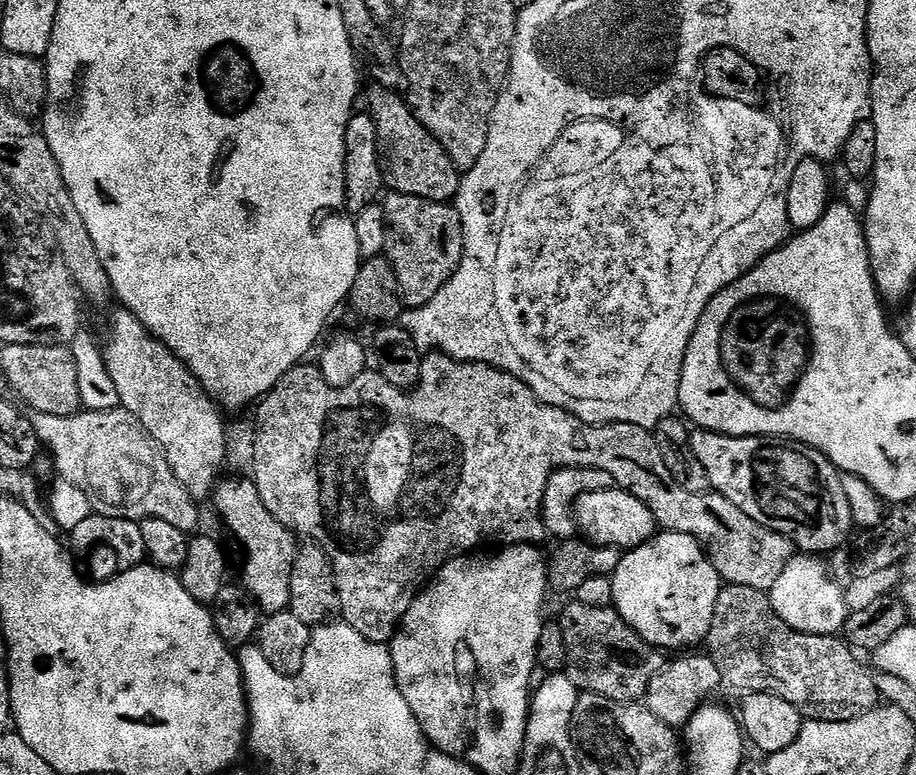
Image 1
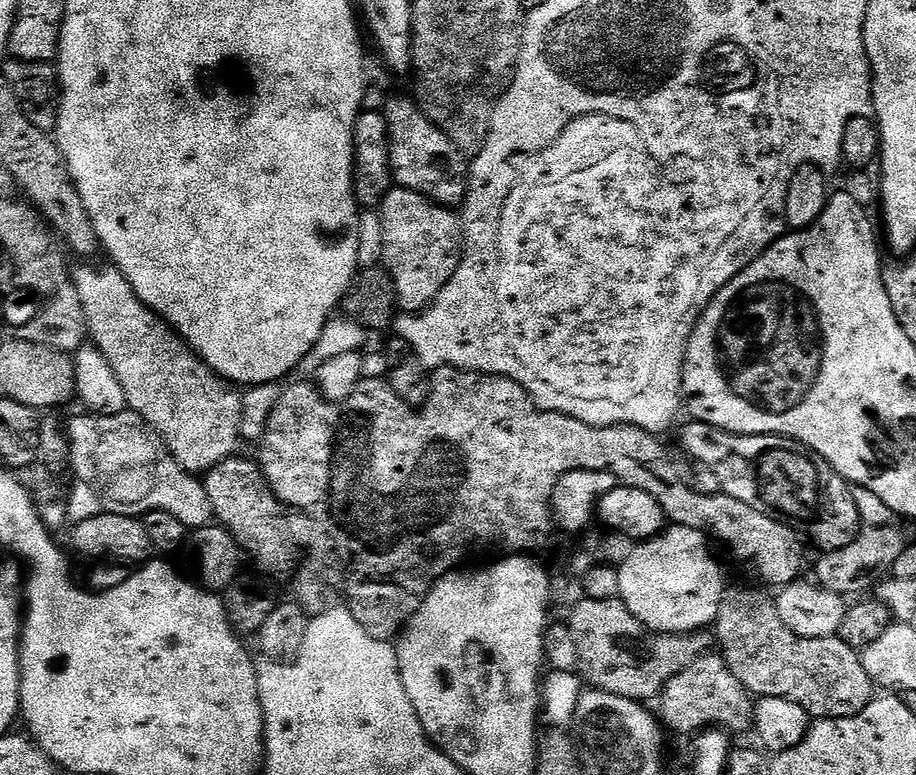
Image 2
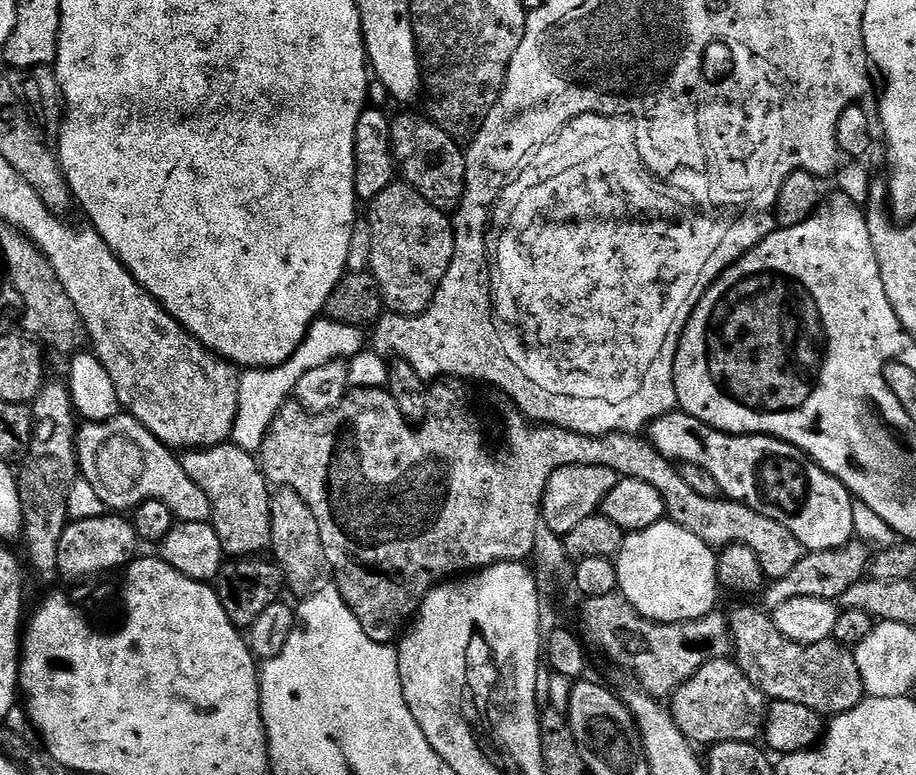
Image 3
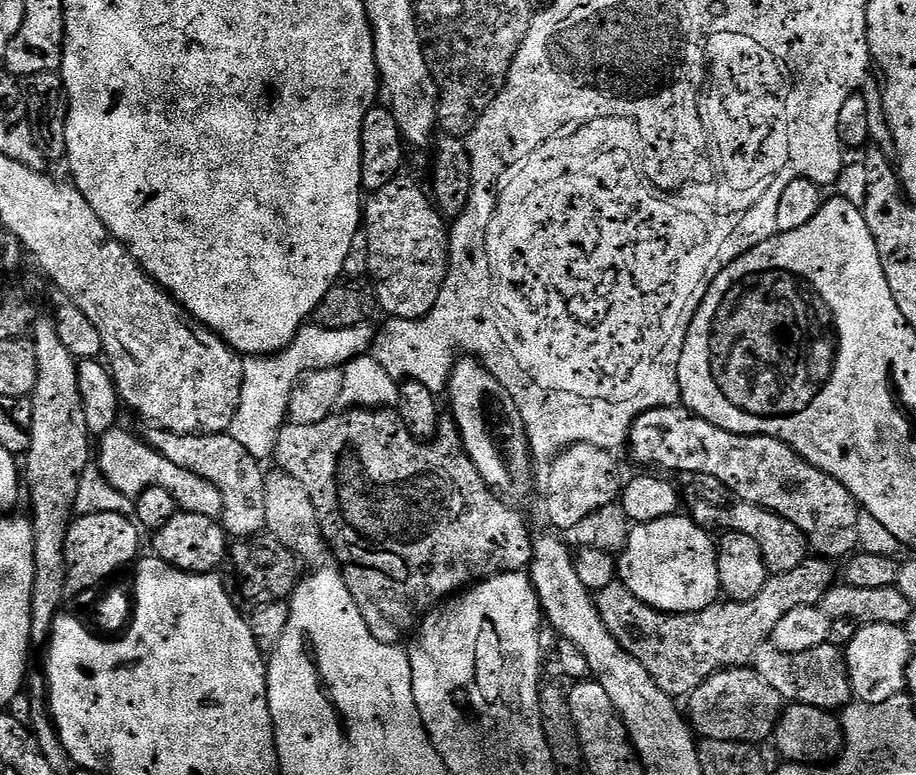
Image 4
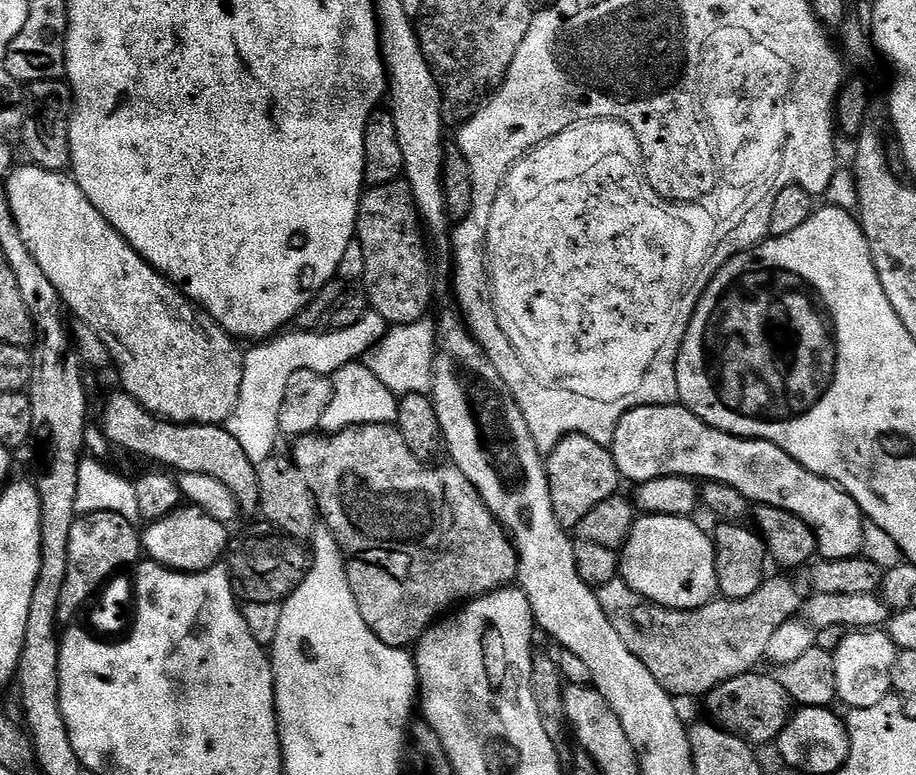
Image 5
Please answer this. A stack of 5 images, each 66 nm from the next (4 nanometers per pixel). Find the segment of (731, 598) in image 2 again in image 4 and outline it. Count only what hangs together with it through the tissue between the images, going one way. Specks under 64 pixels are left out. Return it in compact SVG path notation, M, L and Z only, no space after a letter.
M771 643L763 644L756 652L754 667L756 673L766 678L766 682L770 682L786 702L829 710L843 709L849 703L846 656L833 644L819 644L814 646L814 650L801 652L783 652Z

